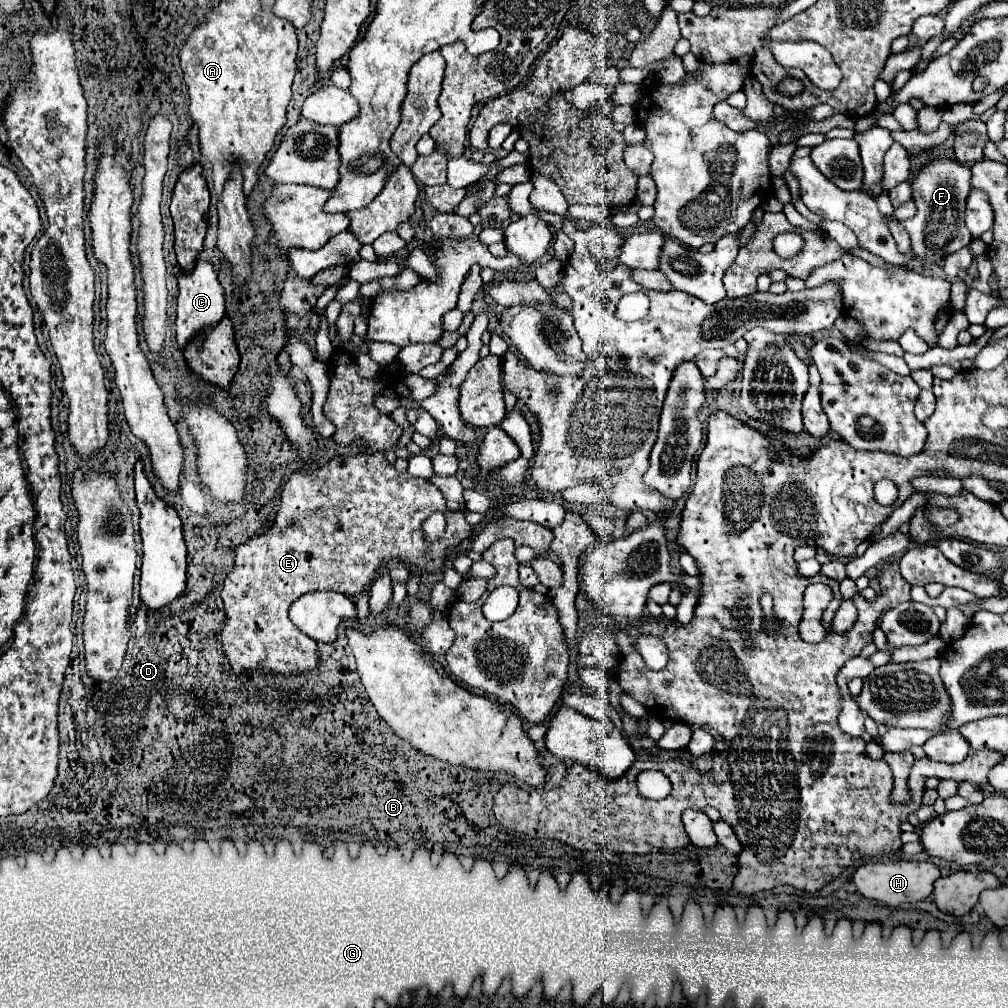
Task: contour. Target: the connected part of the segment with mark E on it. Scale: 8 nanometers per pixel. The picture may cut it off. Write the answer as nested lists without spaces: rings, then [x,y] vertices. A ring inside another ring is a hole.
[[[383,453],[333,457],[327,465],[317,467],[313,471],[295,471],[289,477],[289,489],[287,483],[283,487],[281,507],[275,525],[267,533],[257,535],[245,545],[237,547],[235,567],[227,575],[221,591],[225,613],[229,619],[221,631],[219,641],[237,675],[247,669],[267,669],[283,675],[295,671],[309,671],[317,667],[319,661],[317,643],[311,637],[303,635],[303,631],[299,631],[287,617],[287,611],[295,599],[315,589],[337,591],[347,597],[359,595],[367,591],[367,587],[377,577],[383,565],[389,565],[393,561],[403,561],[403,563],[413,563],[423,571],[435,571],[443,565],[445,551],[455,549],[465,539],[471,539],[473,551],[483,553],[487,547],[491,547],[497,539],[503,537],[513,539],[515,545],[527,545],[539,553],[545,553],[549,551],[549,545],[553,541],[553,531],[531,521],[519,521],[507,517],[487,523],[481,531],[473,535],[473,527],[465,521],[465,513],[445,509],[445,499],[435,485],[431,485],[427,479],[417,479],[409,473],[399,473],[393,465],[387,463]],[[435,511],[445,513],[447,527],[441,539],[429,543],[421,533],[421,525]]]

